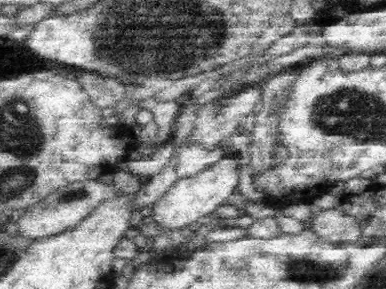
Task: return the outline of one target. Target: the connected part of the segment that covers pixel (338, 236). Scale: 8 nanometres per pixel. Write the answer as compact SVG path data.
M330 208L313 214L310 227L324 241L333 244L360 243L362 235L358 220L339 208Z

